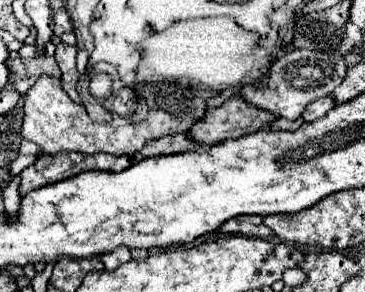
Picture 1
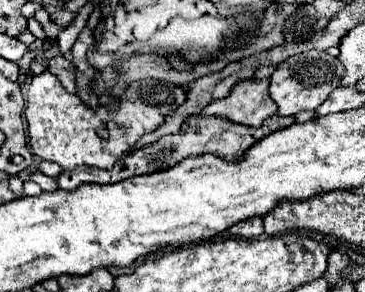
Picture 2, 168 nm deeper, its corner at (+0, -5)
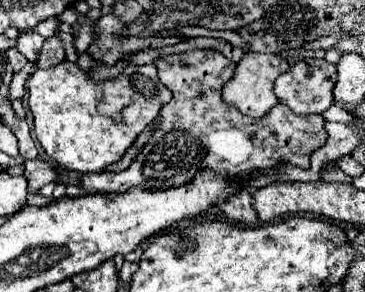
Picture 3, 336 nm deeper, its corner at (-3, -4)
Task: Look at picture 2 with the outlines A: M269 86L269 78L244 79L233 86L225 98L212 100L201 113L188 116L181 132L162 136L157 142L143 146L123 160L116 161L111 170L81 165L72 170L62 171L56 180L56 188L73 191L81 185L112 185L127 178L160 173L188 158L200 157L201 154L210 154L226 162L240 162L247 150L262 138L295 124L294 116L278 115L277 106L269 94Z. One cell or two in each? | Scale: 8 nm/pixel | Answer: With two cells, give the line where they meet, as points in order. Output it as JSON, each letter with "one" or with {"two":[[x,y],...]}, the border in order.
{"A":{"two":[[200,113],[226,117],[236,123],[251,126],[259,126],[270,115],[276,113]]}}

